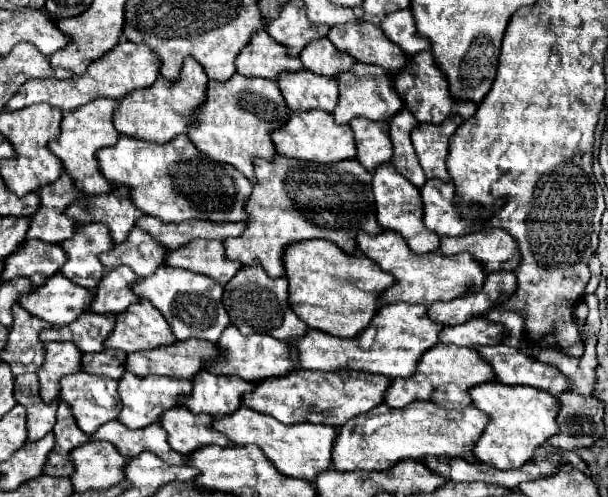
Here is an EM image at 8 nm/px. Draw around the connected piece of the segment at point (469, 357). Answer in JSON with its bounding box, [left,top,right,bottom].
[385,343,493,409]

